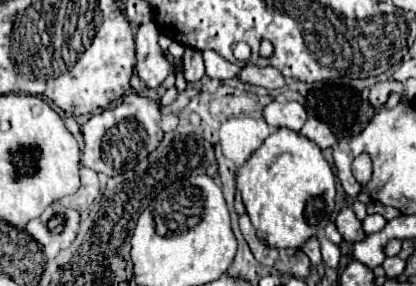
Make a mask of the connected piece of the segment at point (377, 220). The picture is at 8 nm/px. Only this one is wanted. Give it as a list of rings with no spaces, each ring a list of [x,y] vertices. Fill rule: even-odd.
[[[373,213],[373,215],[367,215],[367,217],[365,217],[365,221],[363,221],[363,229],[365,229],[367,235],[371,235],[371,233],[381,231],[381,229],[385,227],[385,223],[387,223],[387,221],[385,221],[383,215]]]

